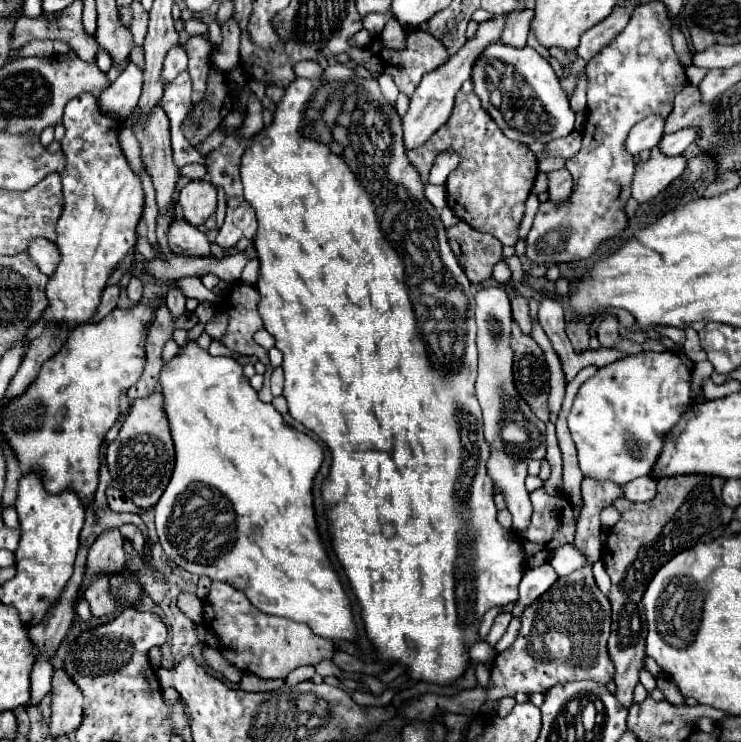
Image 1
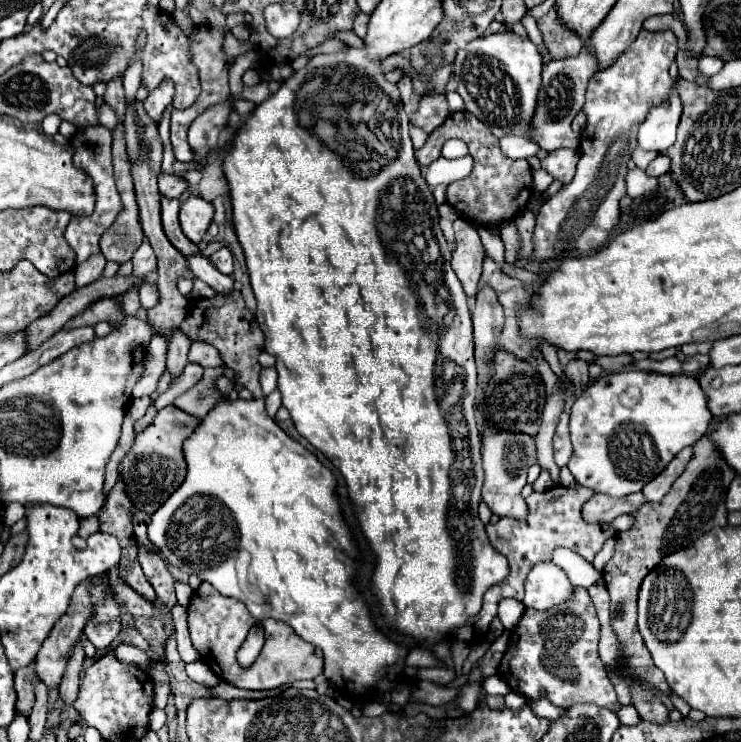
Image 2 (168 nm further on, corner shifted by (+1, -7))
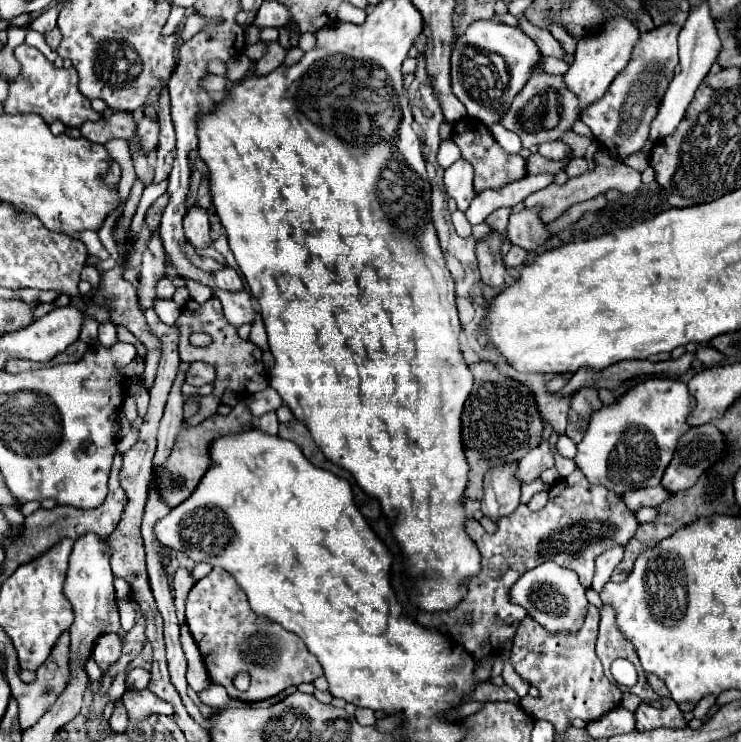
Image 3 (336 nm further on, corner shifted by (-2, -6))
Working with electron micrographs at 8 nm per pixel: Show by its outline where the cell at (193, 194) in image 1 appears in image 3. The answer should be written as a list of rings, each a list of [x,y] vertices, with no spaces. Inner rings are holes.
[[[192,207],[192,211],[188,211],[184,217],[184,233],[186,233],[186,241],[192,247],[196,247],[196,249],[210,247],[212,239],[210,239],[208,211],[200,209],[200,207]]]

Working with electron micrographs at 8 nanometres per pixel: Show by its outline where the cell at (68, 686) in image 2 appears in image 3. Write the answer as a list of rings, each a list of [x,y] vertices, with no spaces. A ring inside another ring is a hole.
[[[84,533],[80,539],[76,539],[72,555],[70,555],[70,567],[64,583],[64,593],[68,601],[72,603],[74,609],[74,623],[70,627],[70,645],[69,668],[76,669],[84,661],[80,661],[76,655],[82,655],[84,659],[91,654],[92,643],[101,632],[113,632],[118,634],[122,641],[126,632],[120,627],[120,613],[112,607],[114,603],[114,575],[110,571],[110,555],[106,553],[108,543],[100,539],[96,533]]]

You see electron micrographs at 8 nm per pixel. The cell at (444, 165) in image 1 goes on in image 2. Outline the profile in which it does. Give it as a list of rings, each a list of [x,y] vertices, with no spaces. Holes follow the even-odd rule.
[[[441,156],[429,164],[429,172],[427,172],[425,180],[431,188],[435,188],[439,184],[447,186],[451,182],[465,178],[471,172],[471,168],[473,168],[471,156],[463,156],[463,158],[455,158],[455,160],[447,160]]]

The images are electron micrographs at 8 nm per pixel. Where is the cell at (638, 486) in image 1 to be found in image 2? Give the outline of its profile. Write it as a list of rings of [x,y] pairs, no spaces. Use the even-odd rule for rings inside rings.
[[[683,448],[683,452],[673,462],[669,462],[669,466],[655,480],[651,480],[649,484],[645,484],[645,488],[641,490],[643,496],[645,496],[645,502],[659,502],[669,492],[673,480],[683,472],[685,464],[689,462],[691,452],[693,452],[691,448]]]

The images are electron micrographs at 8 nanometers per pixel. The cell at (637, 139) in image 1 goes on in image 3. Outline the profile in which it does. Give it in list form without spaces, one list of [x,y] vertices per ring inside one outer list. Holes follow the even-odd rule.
[[[702,3],[700,7],[692,9],[680,35],[678,35],[678,47],[680,47],[680,67],[682,67],[682,73],[676,75],[660,103],[660,111],[658,111],[658,117],[652,121],[652,127],[650,127],[650,139],[652,141],[660,141],[664,139],[664,135],[672,135],[672,131],[678,127],[678,123],[684,119],[684,113],[688,109],[688,103],[692,101],[692,95],[696,91],[696,87],[702,83],[702,79],[708,75],[712,63],[718,59],[718,53],[720,53],[720,39],[718,39],[718,33],[716,33],[716,25],[714,25],[714,19],[710,15],[710,9],[706,3]]]

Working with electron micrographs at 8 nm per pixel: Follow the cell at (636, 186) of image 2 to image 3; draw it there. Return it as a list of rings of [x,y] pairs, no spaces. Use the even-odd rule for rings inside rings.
[[[592,141],[584,157],[588,162],[588,171],[586,171],[584,175],[578,175],[578,177],[570,179],[566,185],[556,185],[556,183],[552,183],[552,185],[548,185],[548,187],[544,187],[544,189],[540,189],[540,191],[528,195],[528,197],[524,199],[524,205],[526,205],[526,207],[542,205],[542,219],[544,219],[546,223],[550,223],[550,221],[554,221],[556,217],[560,217],[568,207],[572,207],[572,205],[576,205],[576,203],[580,203],[580,201],[592,199],[592,197],[596,197],[596,195],[600,195],[600,193],[606,193],[608,189],[616,189],[616,191],[620,191],[620,193],[632,193],[632,191],[636,191],[636,189],[640,187],[640,173],[634,171],[634,169],[630,169],[630,167],[624,165],[624,163],[612,161],[610,155],[600,146],[600,143]]]

